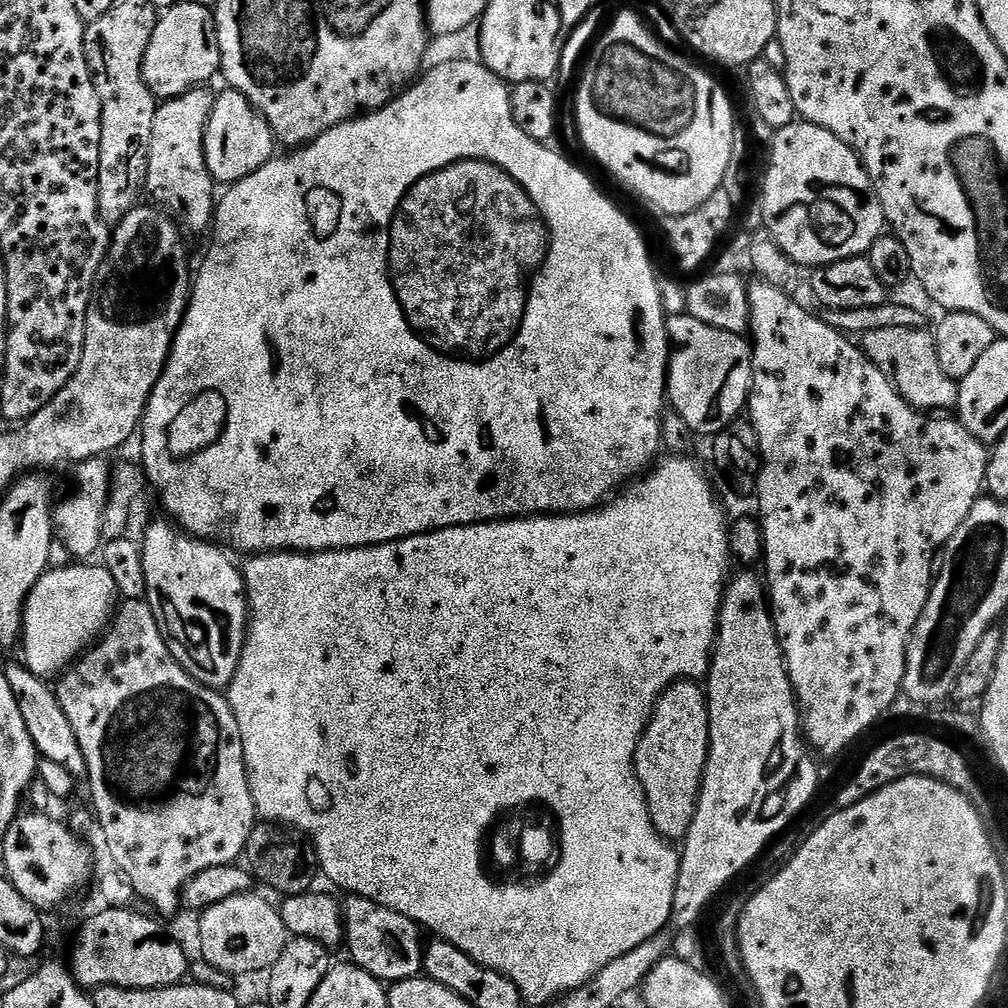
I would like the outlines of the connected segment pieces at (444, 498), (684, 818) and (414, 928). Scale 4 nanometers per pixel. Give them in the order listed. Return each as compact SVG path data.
M452 60L449 64L438 65L433 72L425 71L385 108L354 120L346 120L337 128L323 132L312 143L289 151L292 152L289 156L277 155L254 174L231 185L225 191L228 192L225 196L223 193L219 197L214 213L214 231L211 233L212 245L200 264L200 272L198 268L195 273L188 311L184 313L184 320L176 331L172 350L164 364L164 372L150 394L142 427L138 432L141 439L140 456L144 459L140 460L147 483L160 491L160 500L169 512L167 515L189 536L219 542L229 549L237 548L240 552L252 552L248 554L369 548L375 544L389 544L395 540L405 540L407 536L437 532L440 528L463 524L487 524L490 520L511 520L541 514L587 512L590 508L603 505L621 485L637 479L657 459L656 451L662 448L660 422L666 411L670 341L664 296L656 281L656 268L652 265L648 244L640 237L639 230L632 225L631 218L623 210L619 207L608 208L608 204L604 204L604 200L592 192L592 184L588 184L580 172L572 172L572 168L564 164L566 159L556 160L554 150L550 150L547 143L530 138L520 129L518 122L514 122L509 85L493 74L483 62L473 60Z
M684 682L666 689L636 747L636 777L648 799L650 818L658 834L669 842L683 841L694 822L709 746L705 689L696 682Z
M349 895L343 905L344 940L351 963L366 970L374 979L381 982L414 980L424 972L424 953L426 940L423 940L422 929L416 921L406 918L389 908L383 908L373 900L361 896Z

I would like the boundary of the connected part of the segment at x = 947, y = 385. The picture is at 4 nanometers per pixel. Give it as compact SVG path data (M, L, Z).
M874 330L867 333L868 344L863 347L864 355L888 375L889 380L900 390L901 396L917 410L948 410L960 398L957 381L948 379L938 366L934 354L934 340L924 330Z

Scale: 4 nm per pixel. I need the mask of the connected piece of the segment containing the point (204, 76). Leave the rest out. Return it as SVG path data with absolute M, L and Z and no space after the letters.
M173 3L172 7L163 9L159 13L154 38L150 40L150 46L146 48L146 58L142 66L146 86L161 101L173 100L176 96L186 94L192 88L207 85L207 80L212 80L221 71L220 43L216 33L216 14L211 7L204 4L180 4Z

